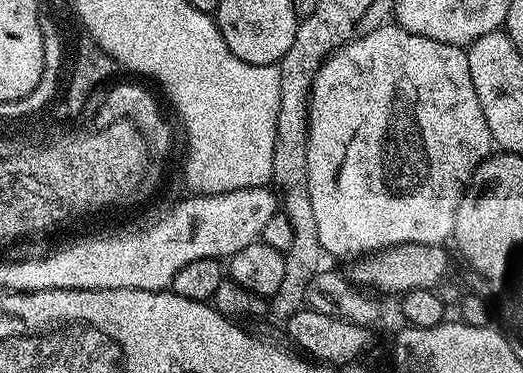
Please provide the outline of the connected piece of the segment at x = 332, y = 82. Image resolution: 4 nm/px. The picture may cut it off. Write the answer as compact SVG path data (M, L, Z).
M390 22L383 28L371 27L356 40L350 41L327 58L316 74L314 88L310 92L310 138L308 140L308 190L312 198L312 211L316 216L319 241L324 250L335 258L354 256L368 257L400 244L445 245L454 235L454 223L458 207L473 181L474 172L491 155L495 147L480 98L476 98L476 86L472 86L472 74L468 68L466 52L459 45L436 42L427 36L412 34Z

